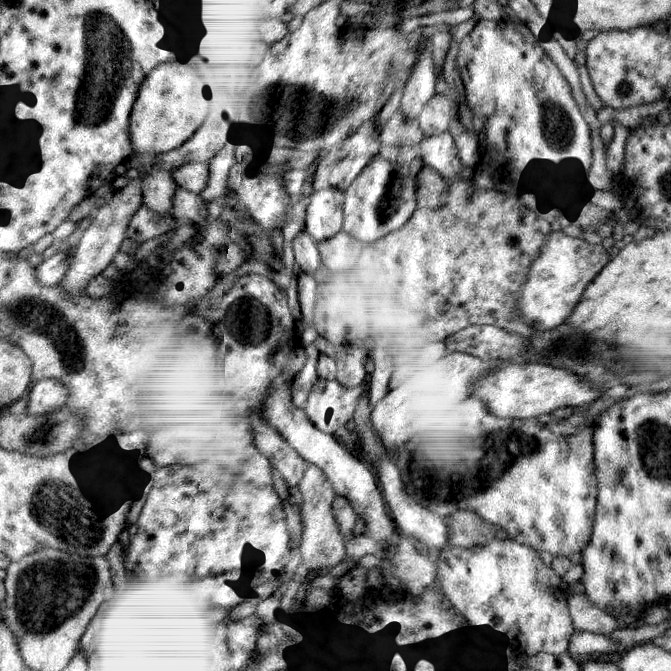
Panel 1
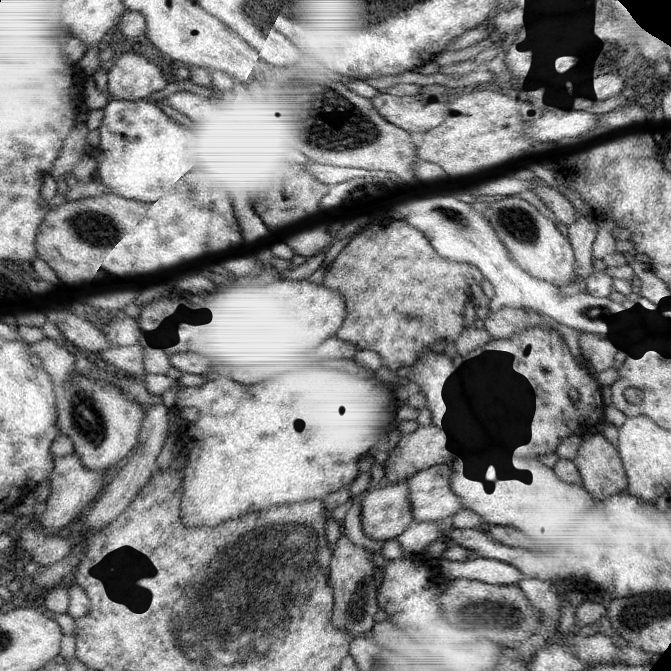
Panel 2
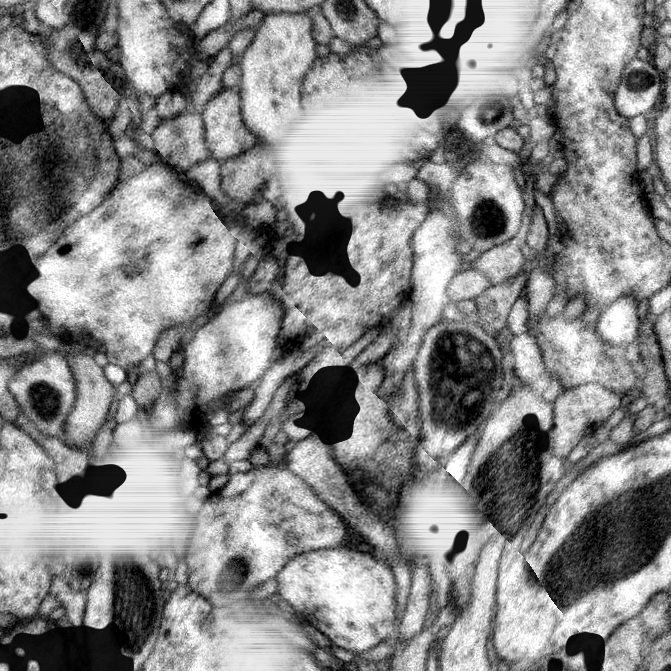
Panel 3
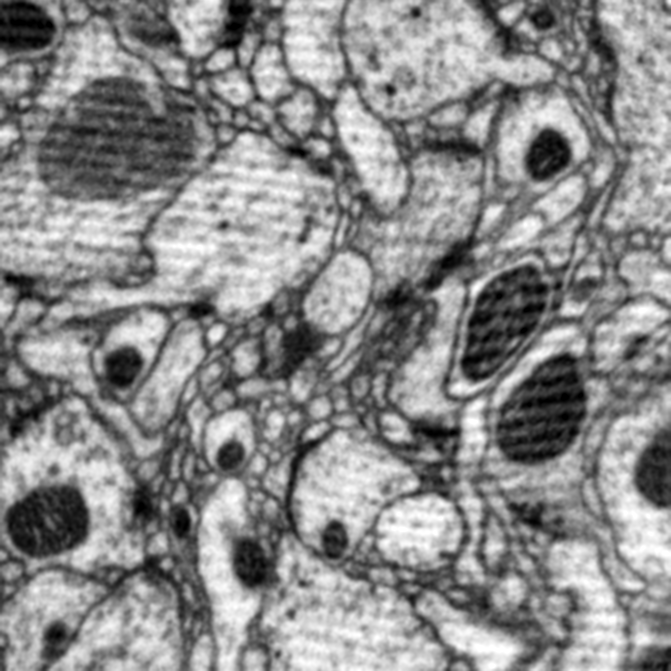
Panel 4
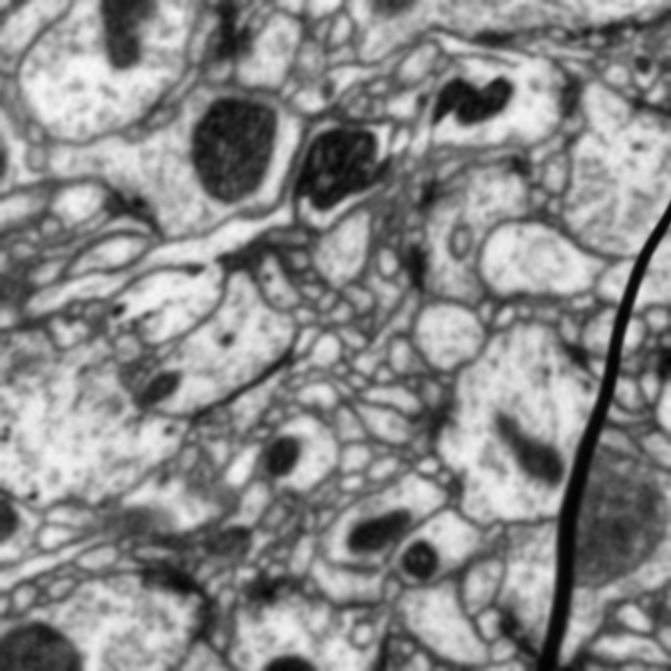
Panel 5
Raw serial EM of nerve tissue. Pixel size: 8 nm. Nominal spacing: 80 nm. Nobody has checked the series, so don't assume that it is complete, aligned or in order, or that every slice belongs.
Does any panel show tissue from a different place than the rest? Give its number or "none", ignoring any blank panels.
1

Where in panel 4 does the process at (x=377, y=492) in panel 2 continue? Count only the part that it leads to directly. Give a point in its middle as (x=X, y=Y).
(x=235, y=88)

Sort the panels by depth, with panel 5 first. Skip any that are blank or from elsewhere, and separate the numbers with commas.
5, 4, 3, 2

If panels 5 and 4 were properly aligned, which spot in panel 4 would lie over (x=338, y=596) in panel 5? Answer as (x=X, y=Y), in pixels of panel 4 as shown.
(x=109, y=446)

